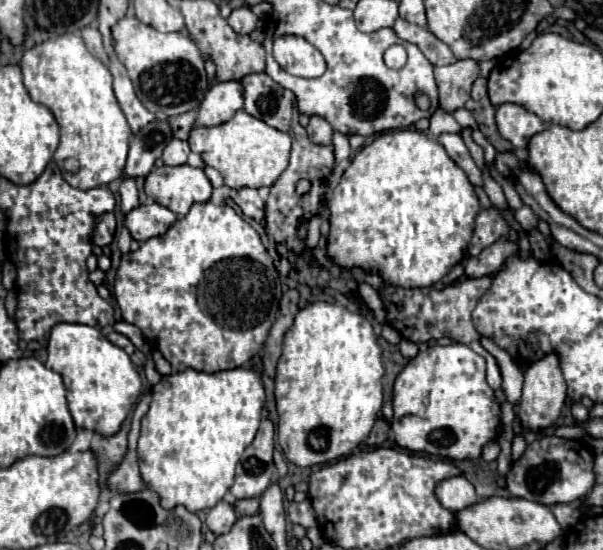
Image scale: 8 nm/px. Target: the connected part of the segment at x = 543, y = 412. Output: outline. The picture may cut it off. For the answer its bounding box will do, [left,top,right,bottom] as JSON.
[518,352,566,430]

